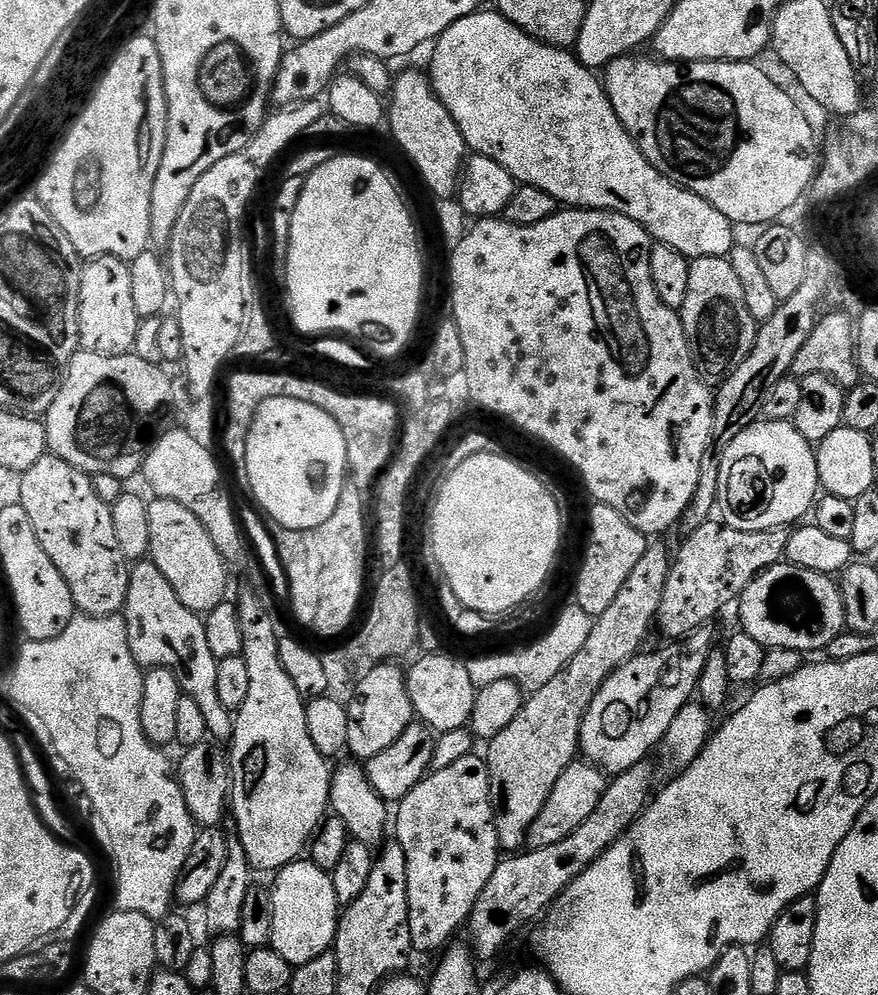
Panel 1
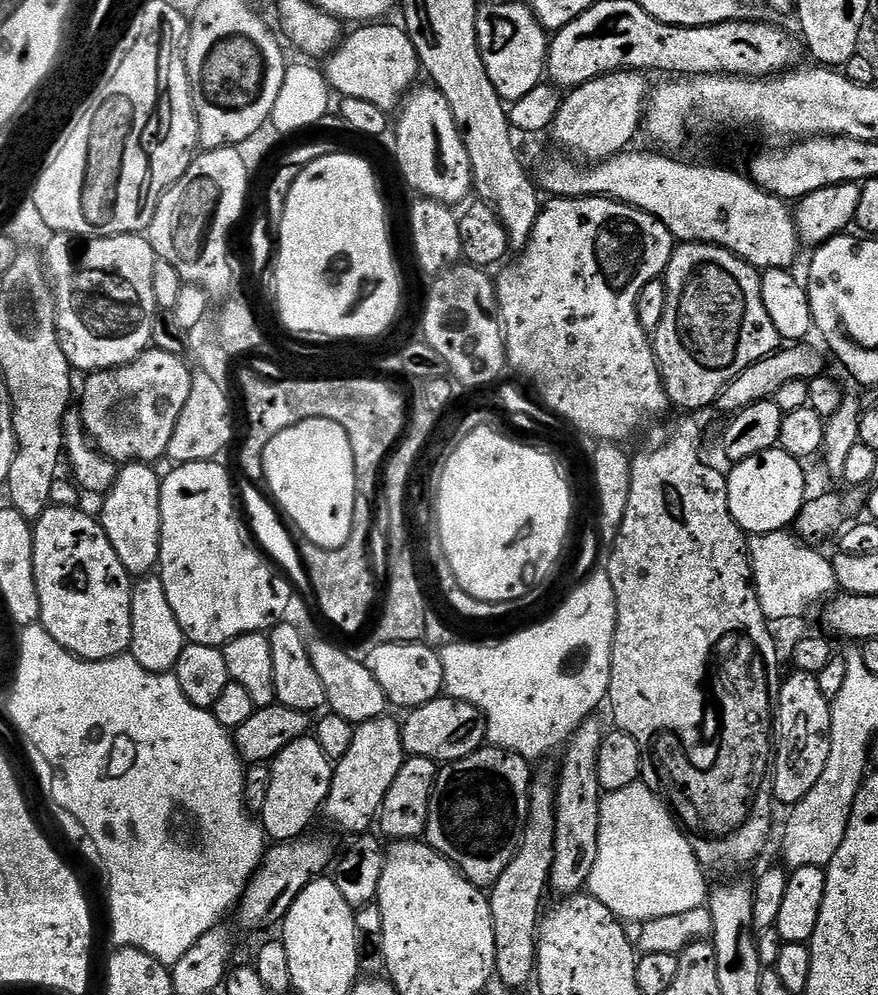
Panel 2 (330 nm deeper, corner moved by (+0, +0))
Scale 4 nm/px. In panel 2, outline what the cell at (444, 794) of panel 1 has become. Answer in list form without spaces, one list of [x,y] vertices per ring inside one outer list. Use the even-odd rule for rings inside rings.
[[[491,746],[482,747],[461,760],[445,763],[437,771],[436,785],[430,802],[426,840],[434,850],[441,852],[475,888],[491,889],[492,885],[498,882],[498,878],[502,878],[502,870],[510,866],[522,842],[533,775],[533,765],[517,752],[508,752],[504,748]]]

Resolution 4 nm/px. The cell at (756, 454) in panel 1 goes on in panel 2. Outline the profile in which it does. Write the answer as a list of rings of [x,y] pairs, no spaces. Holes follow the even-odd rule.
[[[777,446],[762,454],[754,454],[754,458],[746,458],[733,463],[731,468],[732,472],[727,473],[730,514],[744,533],[752,536],[765,536],[767,532],[783,532],[789,526],[795,525],[796,516],[802,510],[806,499],[806,493],[804,493],[805,465],[801,461],[795,460]]]

